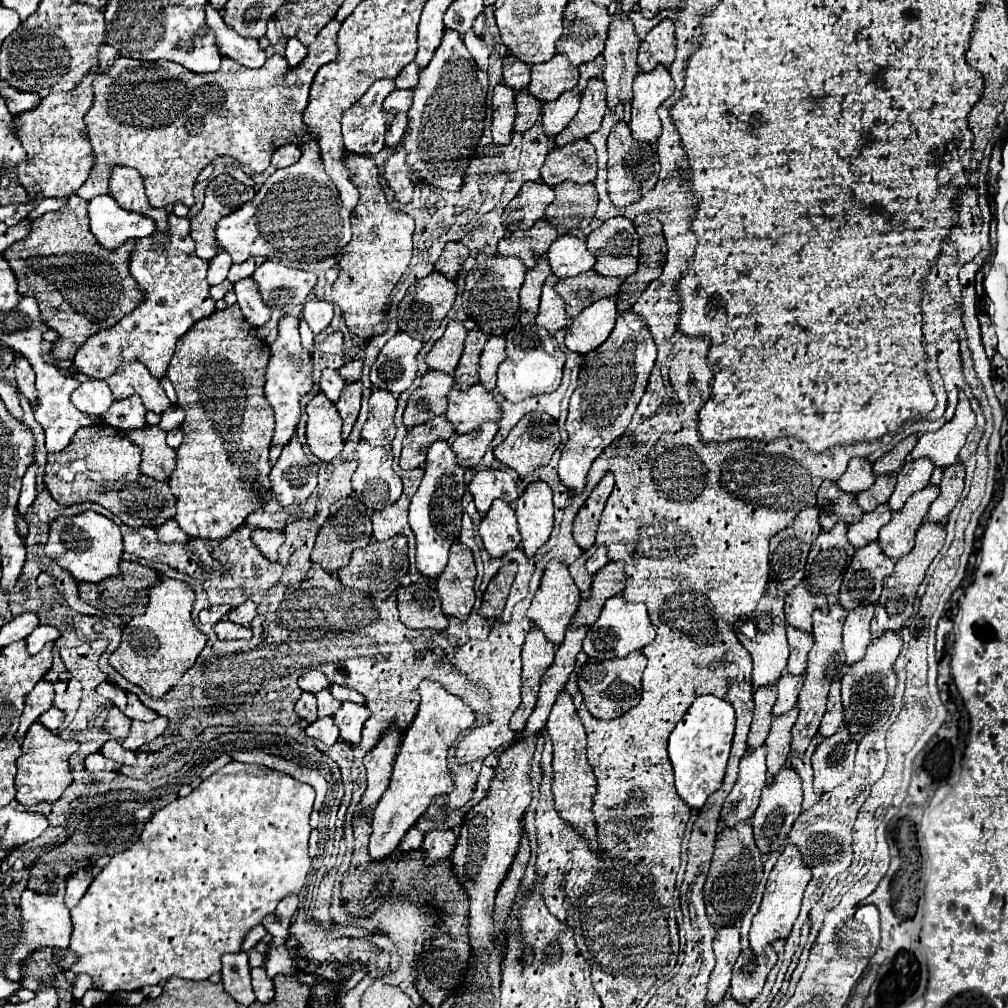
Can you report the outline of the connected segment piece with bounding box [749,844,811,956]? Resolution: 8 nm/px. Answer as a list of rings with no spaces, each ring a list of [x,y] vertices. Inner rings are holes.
[[[791,844],[785,846],[785,850],[781,852],[777,864],[773,866],[773,870],[769,874],[759,912],[753,916],[753,924],[751,924],[751,930],[749,930],[749,946],[751,946],[755,956],[761,954],[767,944],[773,944],[777,940],[785,940],[789,936],[789,932],[793,928],[793,922],[799,914],[803,890],[805,890],[809,880],[811,880],[811,870],[805,868],[805,864],[799,856],[799,850]]]

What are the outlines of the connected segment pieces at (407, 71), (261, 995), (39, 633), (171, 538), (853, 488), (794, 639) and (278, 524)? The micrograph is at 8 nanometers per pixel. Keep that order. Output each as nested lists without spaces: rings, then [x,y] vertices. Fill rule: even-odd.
[[[407,64],[401,74],[395,78],[395,86],[397,88],[415,88],[417,84],[417,76],[419,76],[419,66],[417,64]]]
[[[253,968],[251,970],[251,982],[253,992],[259,1002],[271,1002],[273,1000],[273,980],[265,974],[265,968]]]
[[[37,626],[29,636],[27,636],[27,650],[31,654],[39,652],[47,642],[55,642],[59,638],[59,630],[53,626]]]
[[[167,520],[165,524],[155,528],[157,538],[161,544],[187,544],[187,540],[191,540],[187,534],[181,532],[179,524],[175,520]]]
[[[855,458],[849,462],[849,468],[845,470],[845,474],[839,478],[837,486],[843,492],[849,494],[859,494],[867,488],[871,488],[871,484],[875,482],[875,476],[871,472],[871,462],[867,458]]]
[[[787,626],[787,640],[789,640],[789,658],[787,658],[787,672],[789,674],[803,674],[807,666],[807,654],[813,646],[813,636],[799,632],[797,628]]]
[[[251,512],[251,516],[247,516],[245,524],[247,526],[257,526],[257,528],[263,528],[263,530],[283,530],[285,528],[285,520],[291,518],[295,520],[297,514],[287,514],[287,512],[277,512],[277,514],[267,514],[267,512]]]

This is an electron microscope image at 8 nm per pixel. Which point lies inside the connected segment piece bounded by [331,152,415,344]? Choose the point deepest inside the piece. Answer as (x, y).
(371, 264)

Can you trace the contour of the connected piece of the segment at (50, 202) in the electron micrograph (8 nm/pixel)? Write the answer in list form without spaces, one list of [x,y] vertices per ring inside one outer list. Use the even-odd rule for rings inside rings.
[[[65,196],[65,198],[45,198],[39,206],[35,206],[33,210],[31,210],[31,216],[27,216],[27,218],[31,218],[31,220],[35,220],[35,218],[39,218],[39,216],[43,216],[45,212],[51,212],[51,210],[59,210],[59,208],[63,208],[63,204],[67,204],[67,200],[69,200],[71,196]]]

